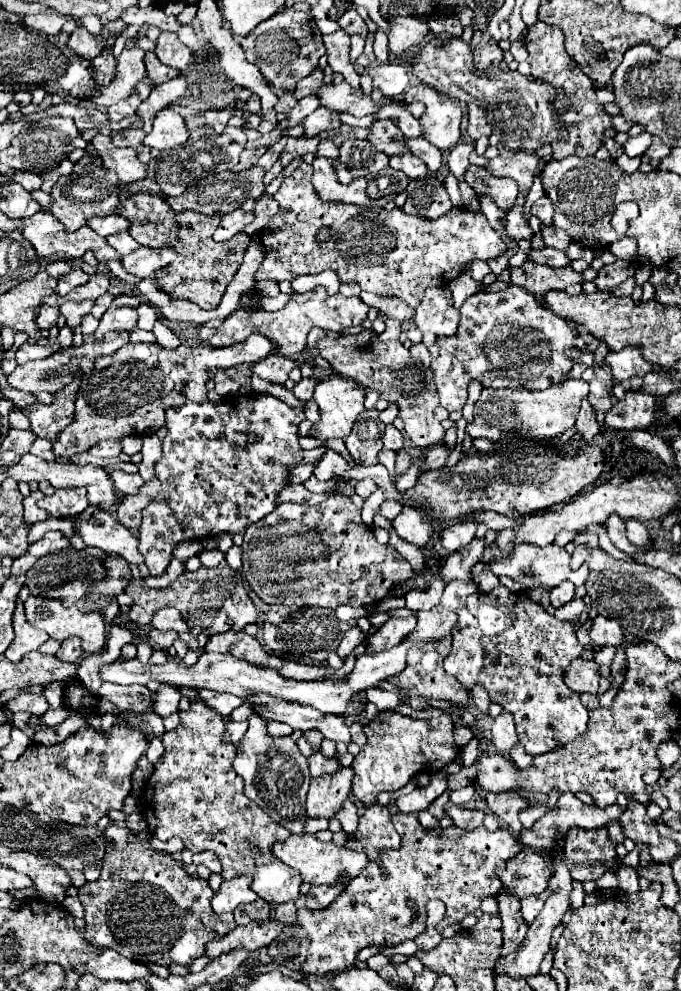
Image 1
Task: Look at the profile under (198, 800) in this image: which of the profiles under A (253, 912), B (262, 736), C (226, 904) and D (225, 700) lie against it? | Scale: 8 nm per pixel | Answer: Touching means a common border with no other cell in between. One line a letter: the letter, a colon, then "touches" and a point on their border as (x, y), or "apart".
A: touches (266, 901)
B: touches (251, 799)
C: touches (251, 885)
D: touches (212, 709)

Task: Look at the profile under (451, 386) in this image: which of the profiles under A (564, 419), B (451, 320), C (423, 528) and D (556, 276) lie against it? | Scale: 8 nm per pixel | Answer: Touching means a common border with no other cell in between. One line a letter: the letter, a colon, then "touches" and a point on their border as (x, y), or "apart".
A: touches (526, 388)
B: touches (456, 329)
C: apart
D: touches (528, 291)

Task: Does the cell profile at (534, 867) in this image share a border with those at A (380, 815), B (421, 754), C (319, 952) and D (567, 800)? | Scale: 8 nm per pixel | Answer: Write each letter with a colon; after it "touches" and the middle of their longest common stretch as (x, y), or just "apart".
A: apart
B: apart
C: touches (504, 865)
D: touches (534, 849)

